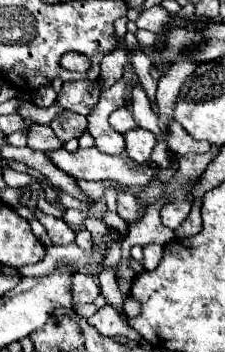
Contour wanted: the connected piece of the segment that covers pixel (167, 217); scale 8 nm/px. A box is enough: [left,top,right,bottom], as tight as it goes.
[161,201,191,229]

